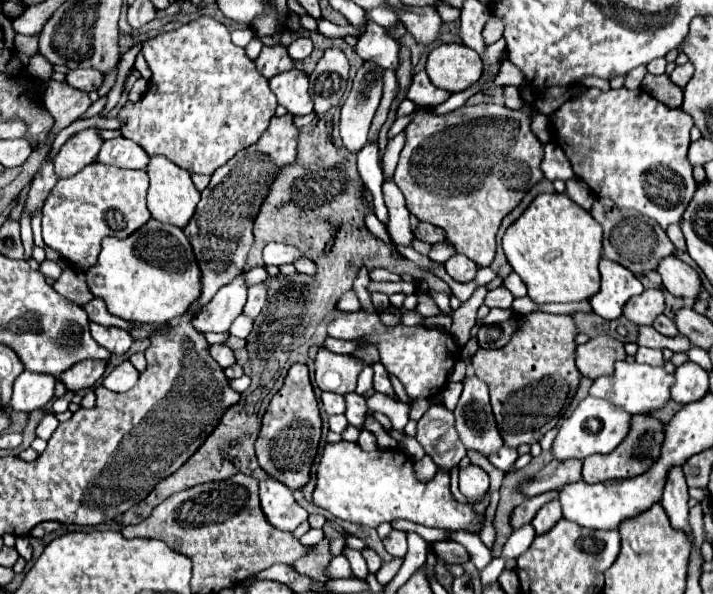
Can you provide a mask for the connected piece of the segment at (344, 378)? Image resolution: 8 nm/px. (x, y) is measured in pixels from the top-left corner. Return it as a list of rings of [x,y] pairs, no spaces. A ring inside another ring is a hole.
[[[321,348],[315,358],[315,380],[321,390],[345,394],[353,392],[365,362],[357,356],[335,354]]]

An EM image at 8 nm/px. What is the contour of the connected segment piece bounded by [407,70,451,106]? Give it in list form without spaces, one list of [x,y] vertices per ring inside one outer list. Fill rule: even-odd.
[[[425,70],[423,72],[417,72],[413,76],[413,84],[411,84],[409,92],[407,92],[407,98],[411,98],[419,106],[425,106],[425,104],[437,106],[437,104],[445,102],[449,96],[451,96],[449,92],[443,92],[443,90],[439,90],[439,88],[435,88],[431,84],[431,80],[425,74]]]

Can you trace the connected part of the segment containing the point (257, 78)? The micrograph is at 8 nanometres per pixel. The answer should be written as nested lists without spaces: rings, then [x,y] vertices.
[[[201,14],[175,30],[157,34],[143,44],[141,52],[151,70],[149,88],[141,100],[127,102],[117,118],[123,120],[119,132],[137,142],[149,156],[161,154],[191,174],[213,174],[239,150],[255,144],[275,116],[277,98],[269,90],[267,78],[257,72],[245,50],[231,42],[227,26],[213,16]]]

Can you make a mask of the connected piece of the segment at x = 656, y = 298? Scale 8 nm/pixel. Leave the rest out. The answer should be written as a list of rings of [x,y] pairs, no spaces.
[[[645,290],[643,294],[631,298],[625,308],[623,308],[623,316],[641,326],[641,324],[653,324],[653,320],[663,312],[665,308],[665,298],[661,290]]]

